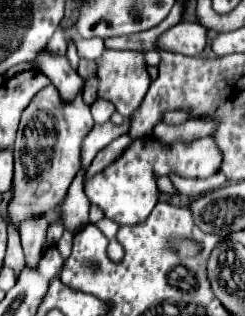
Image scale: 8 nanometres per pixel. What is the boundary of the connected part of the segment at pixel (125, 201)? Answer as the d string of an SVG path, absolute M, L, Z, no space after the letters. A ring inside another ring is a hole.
M155 136L137 138L129 144L129 148L103 172L85 182L85 194L91 204L99 206L105 218L117 222L119 226L137 226L143 224L155 204L159 202L159 176L177 174L181 178L209 178L219 172L223 162L223 154L213 136L205 136L191 142L163 142Z

